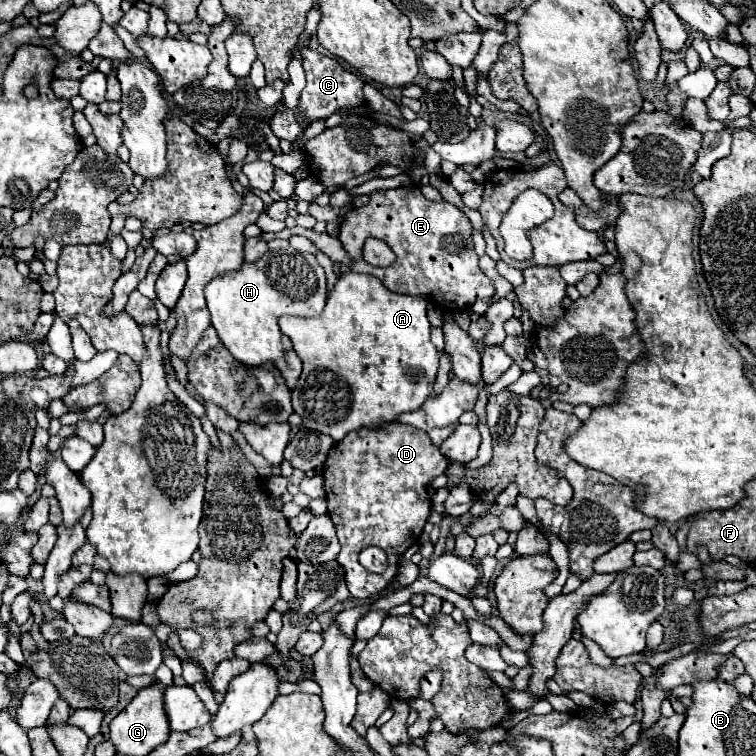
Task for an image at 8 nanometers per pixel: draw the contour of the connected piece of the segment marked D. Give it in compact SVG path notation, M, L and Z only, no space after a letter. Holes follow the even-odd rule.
M391 423L379 431L369 431L369 429L351 431L343 441L331 447L327 461L323 465L325 493L327 493L329 517L337 529L337 539L341 543L341 553L337 561L345 569L347 587L355 599L369 599L371 595L383 593L389 581L397 575L397 565L399 565L401 555L413 543L419 541L423 527L431 515L431 499L429 499L427 489L437 475L445 473L447 467L449 467L449 461L439 453L439 447L431 443L425 431L415 429L411 425L401 425L401 423ZM371 545L381 547L389 557L389 567L381 575L369 573L357 561L357 555L365 547L371 547Z

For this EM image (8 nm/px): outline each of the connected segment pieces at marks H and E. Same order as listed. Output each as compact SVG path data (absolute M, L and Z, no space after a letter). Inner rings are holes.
M295 249L267 251L255 263L243 263L233 273L213 277L205 287L205 299L211 313L211 325L219 333L223 345L243 365L257 367L283 355L281 331L277 319L281 315L317 317L327 301L325 271L315 255Z
M417 185L411 187L397 187L391 191L375 191L369 193L369 203L363 207L355 207L343 221L339 239L345 247L345 251L353 257L353 271L367 273L377 277L389 291L403 293L403 295L425 295L431 299L431 303L439 305L443 311L459 311L469 309L477 299L489 299L495 289L493 283L487 279L487 275L479 269L479 257L473 251L473 239L471 239L471 223L469 219L451 203L441 201L429 201L421 195ZM367 237L375 237L385 241L391 251L395 253L395 263L381 269L365 263L363 259L363 243Z

